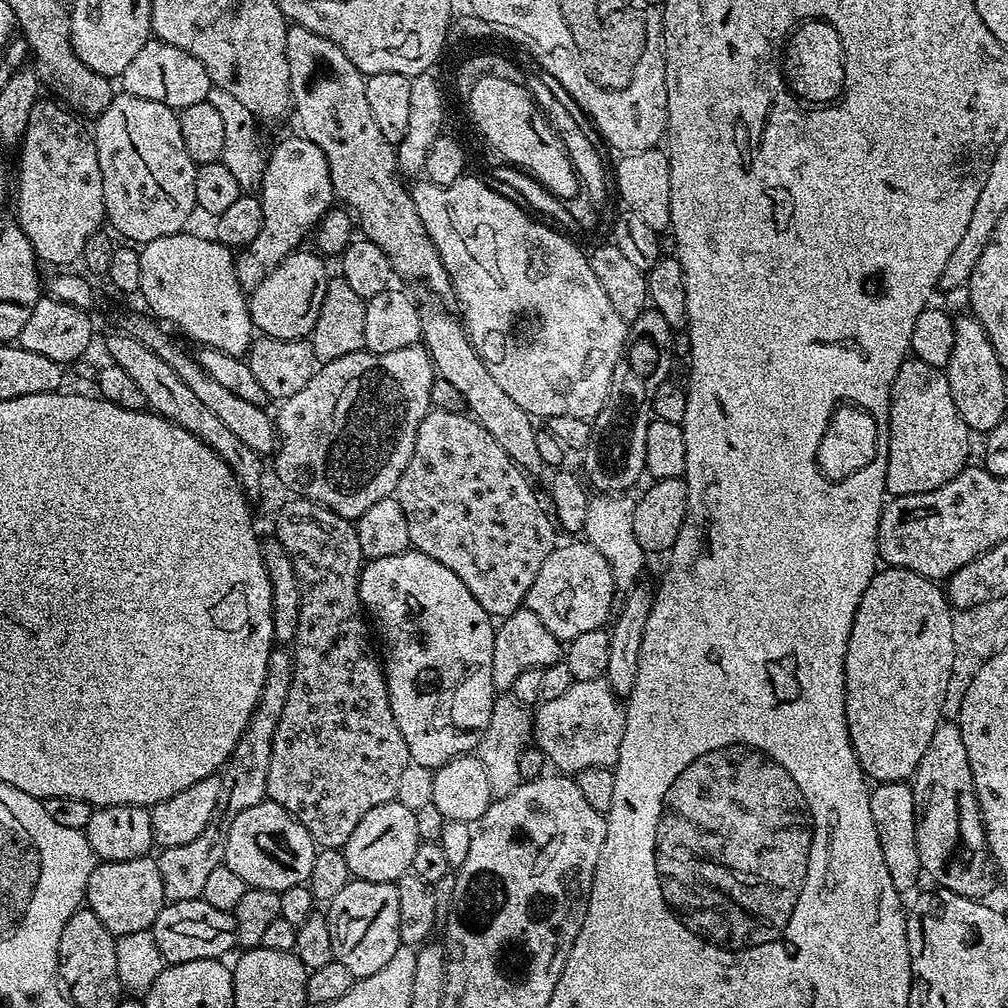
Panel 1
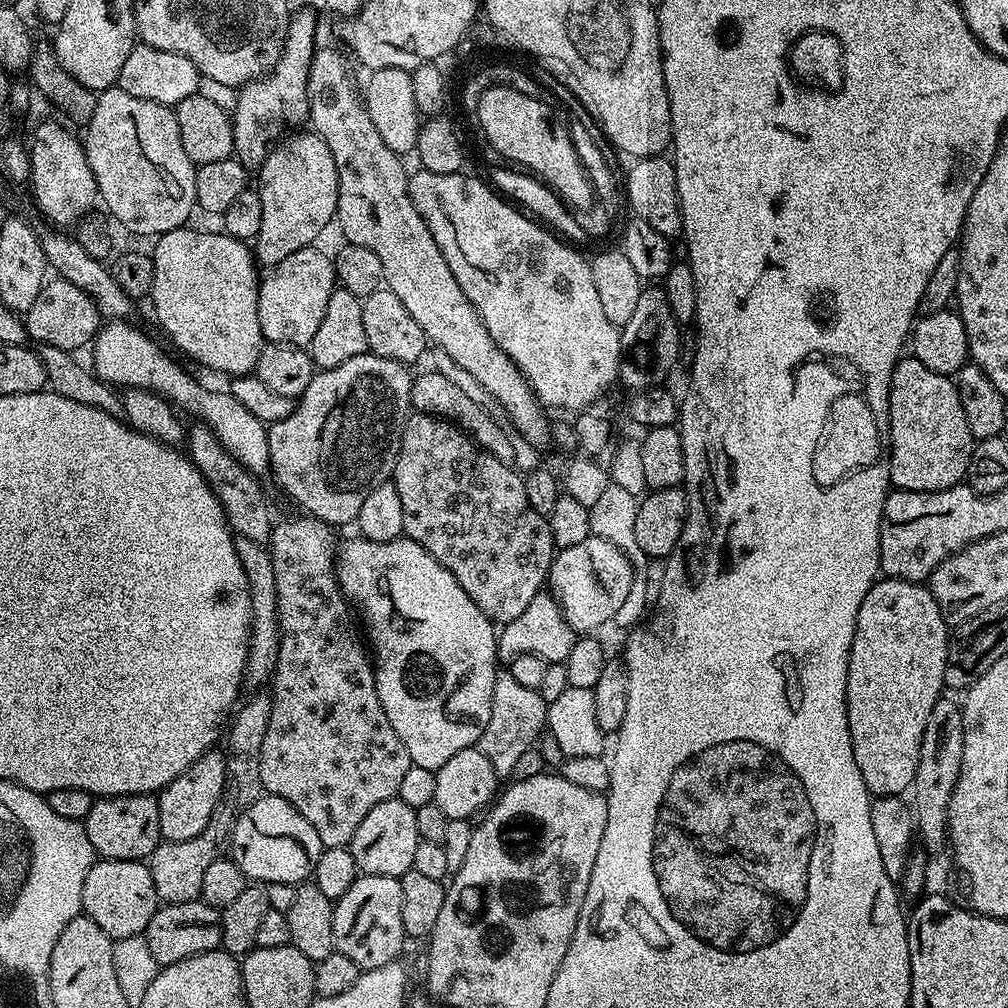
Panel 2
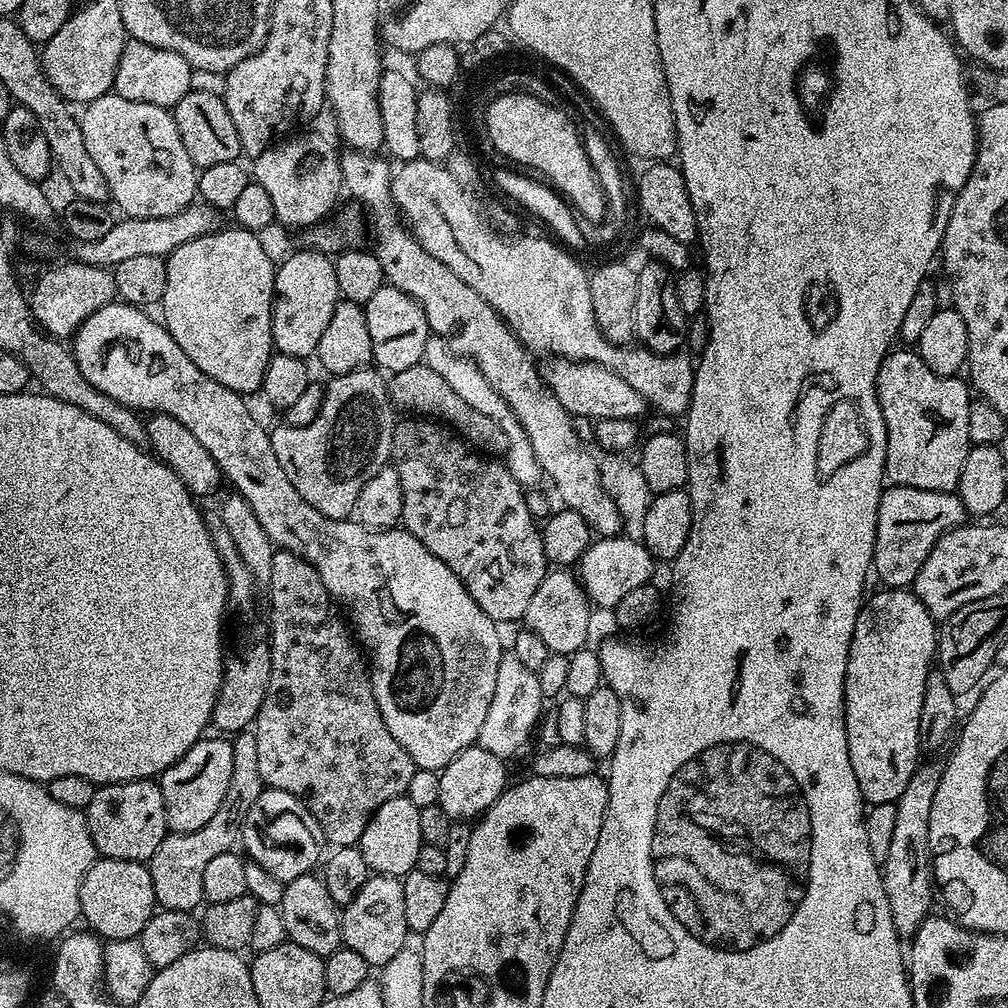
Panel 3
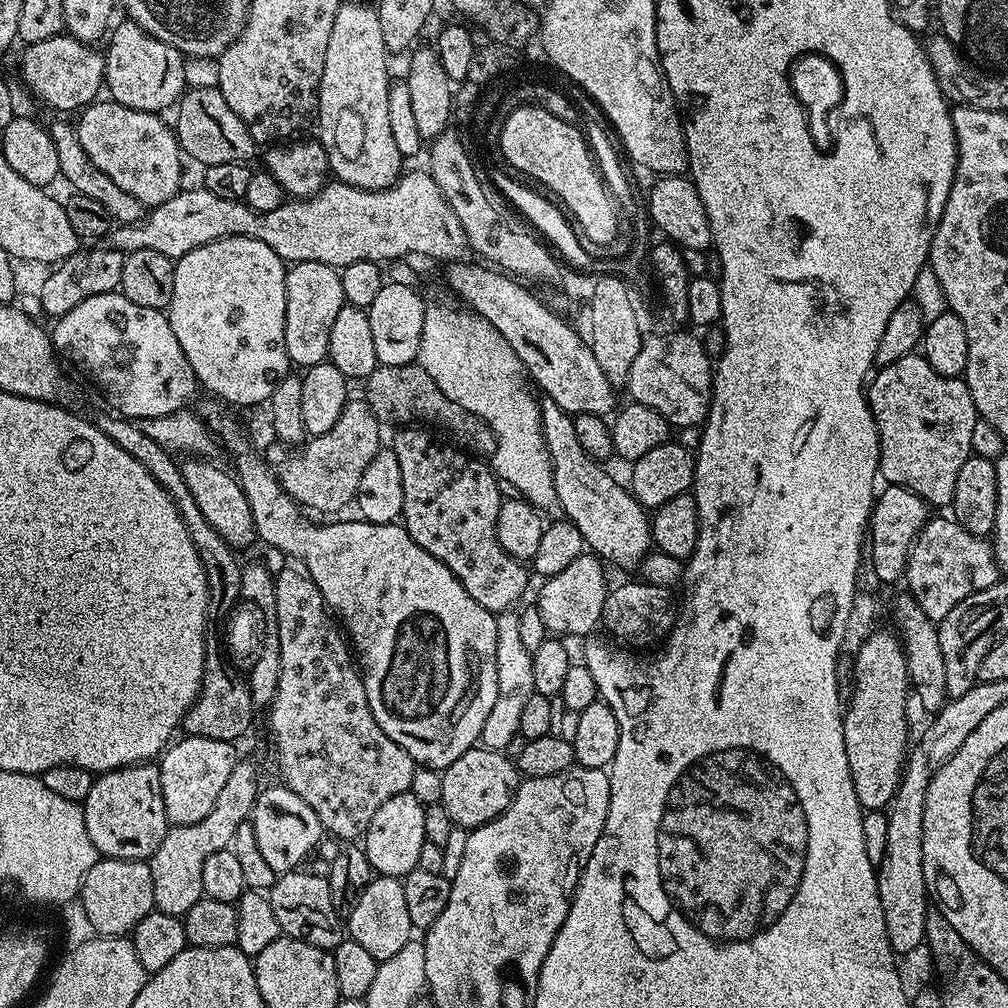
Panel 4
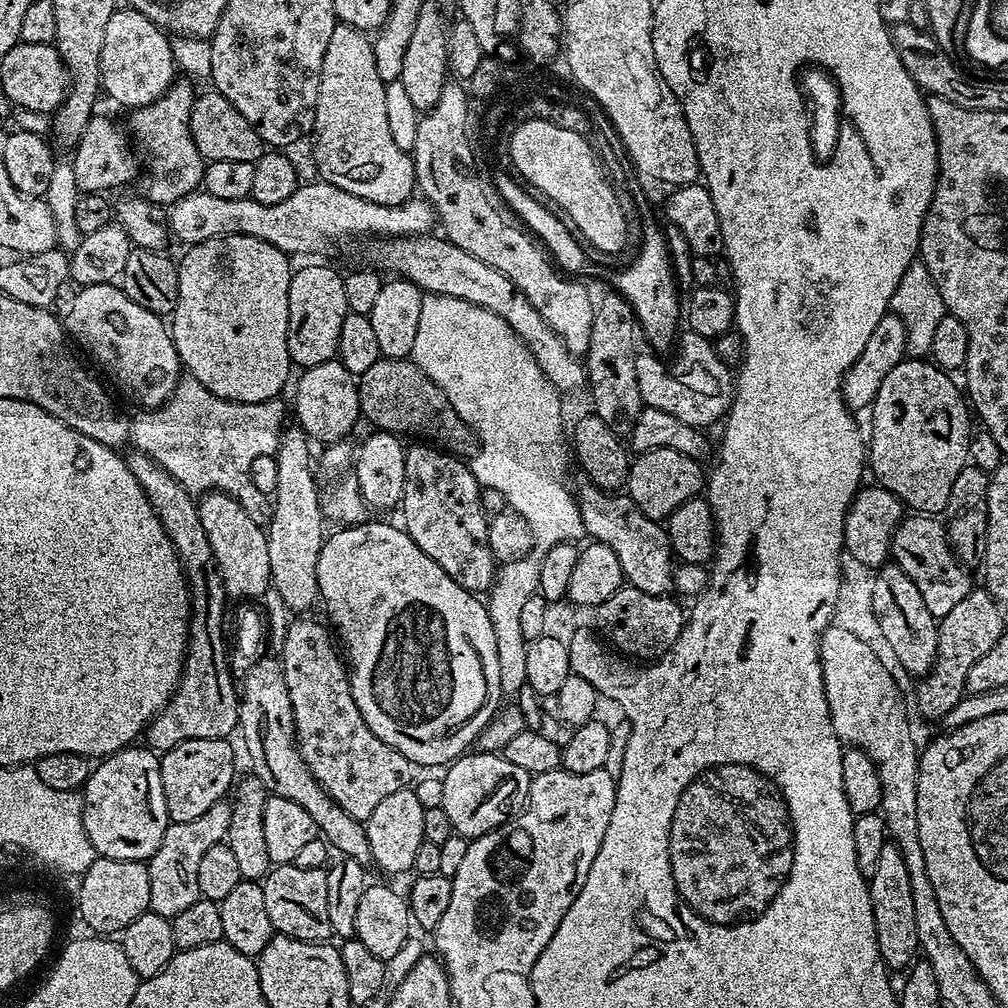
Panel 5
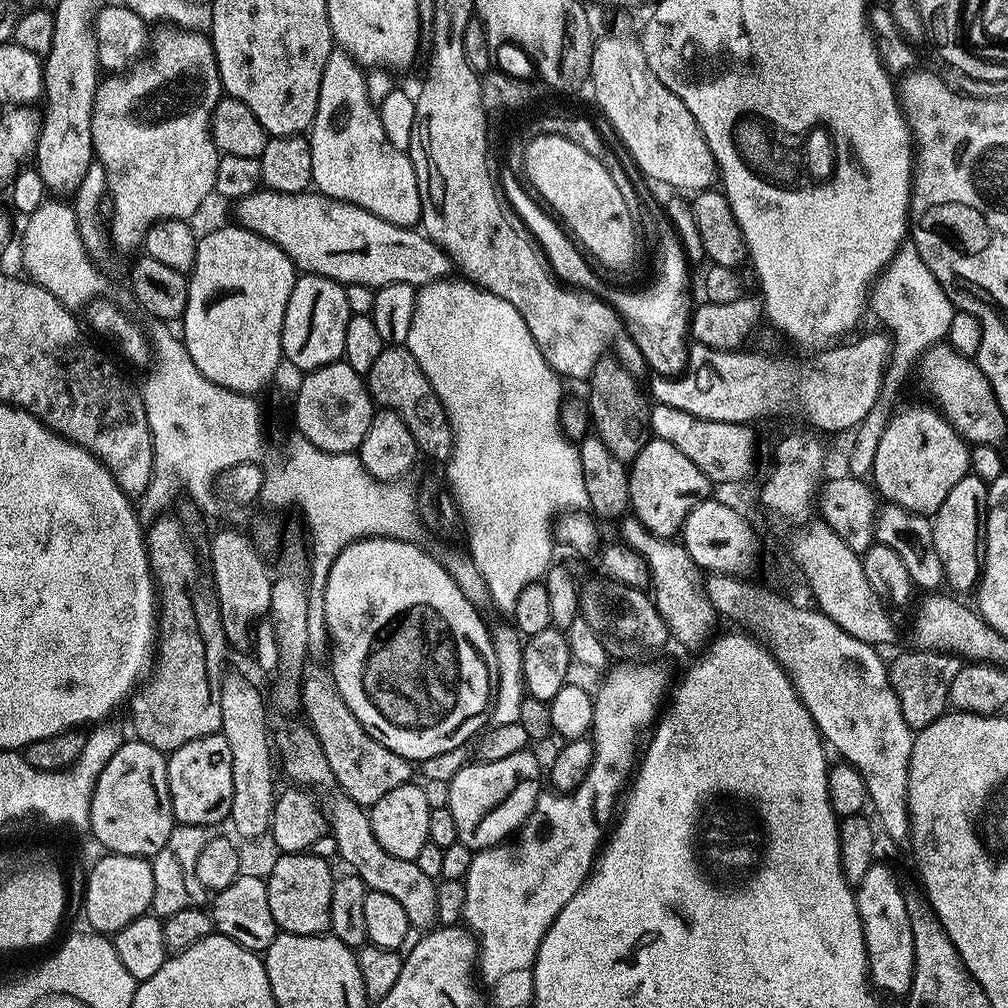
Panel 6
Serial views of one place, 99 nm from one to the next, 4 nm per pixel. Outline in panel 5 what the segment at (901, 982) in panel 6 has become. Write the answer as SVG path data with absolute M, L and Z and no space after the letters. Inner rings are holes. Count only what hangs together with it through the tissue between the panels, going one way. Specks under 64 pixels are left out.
M889 842L882 846L878 866L874 866L874 874L867 877L867 882L880 957L889 969L907 969L917 959L920 947L918 926L914 922L914 916L918 913L917 893L910 886L910 874L906 874L906 862L896 844Z

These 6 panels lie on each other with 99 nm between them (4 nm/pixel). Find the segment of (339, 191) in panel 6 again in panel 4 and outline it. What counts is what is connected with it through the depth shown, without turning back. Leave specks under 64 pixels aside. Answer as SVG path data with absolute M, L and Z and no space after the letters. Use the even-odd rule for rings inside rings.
M348 2L341 3L338 14L334 18L334 30L330 30L330 43L326 45L326 66L322 66L322 82L320 83L320 99L318 101L318 121L320 120L318 141L328 156L328 167L331 175L336 175L333 177L339 183L349 184L355 188L370 190L371 192L381 192L384 188L391 188L402 175L402 167L400 168L402 157L398 146L394 143L394 134L390 130L390 98L388 97L390 77L388 77L388 59L390 59L390 53L382 40L381 23L379 22L377 9L371 3L370 5L348 4Z

